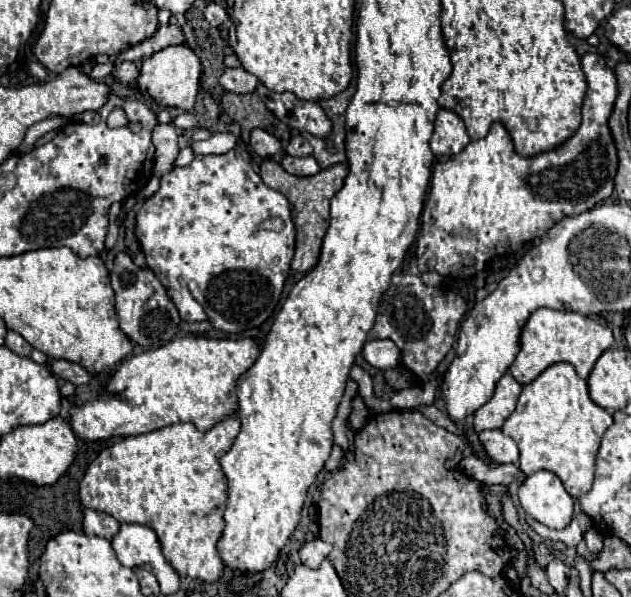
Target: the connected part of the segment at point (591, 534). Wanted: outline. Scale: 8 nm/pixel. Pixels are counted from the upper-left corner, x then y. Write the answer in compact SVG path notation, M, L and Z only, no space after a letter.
M594 526L590 528L590 530L586 532L584 540L588 550L590 550L590 554L592 554L592 556L598 556L603 548L603 535L598 529Z

